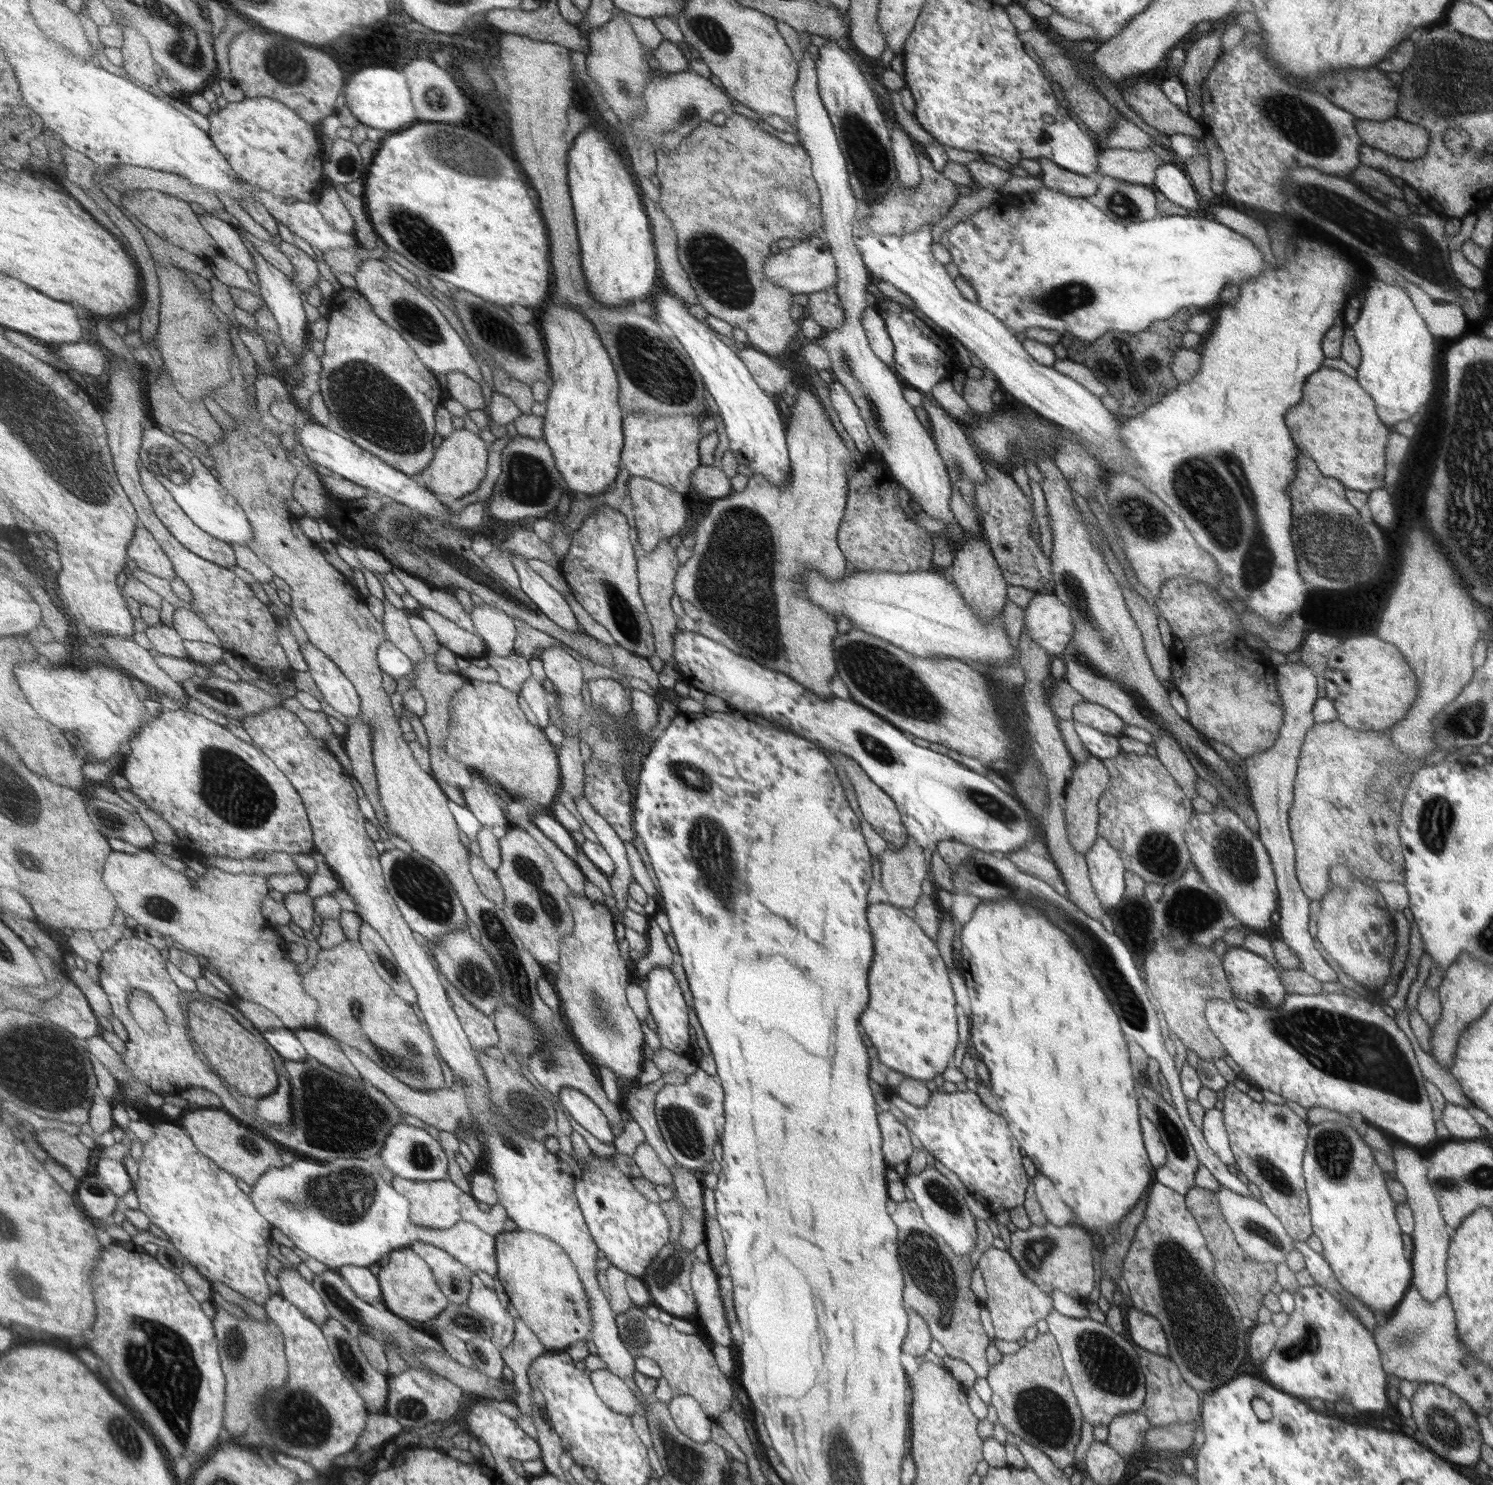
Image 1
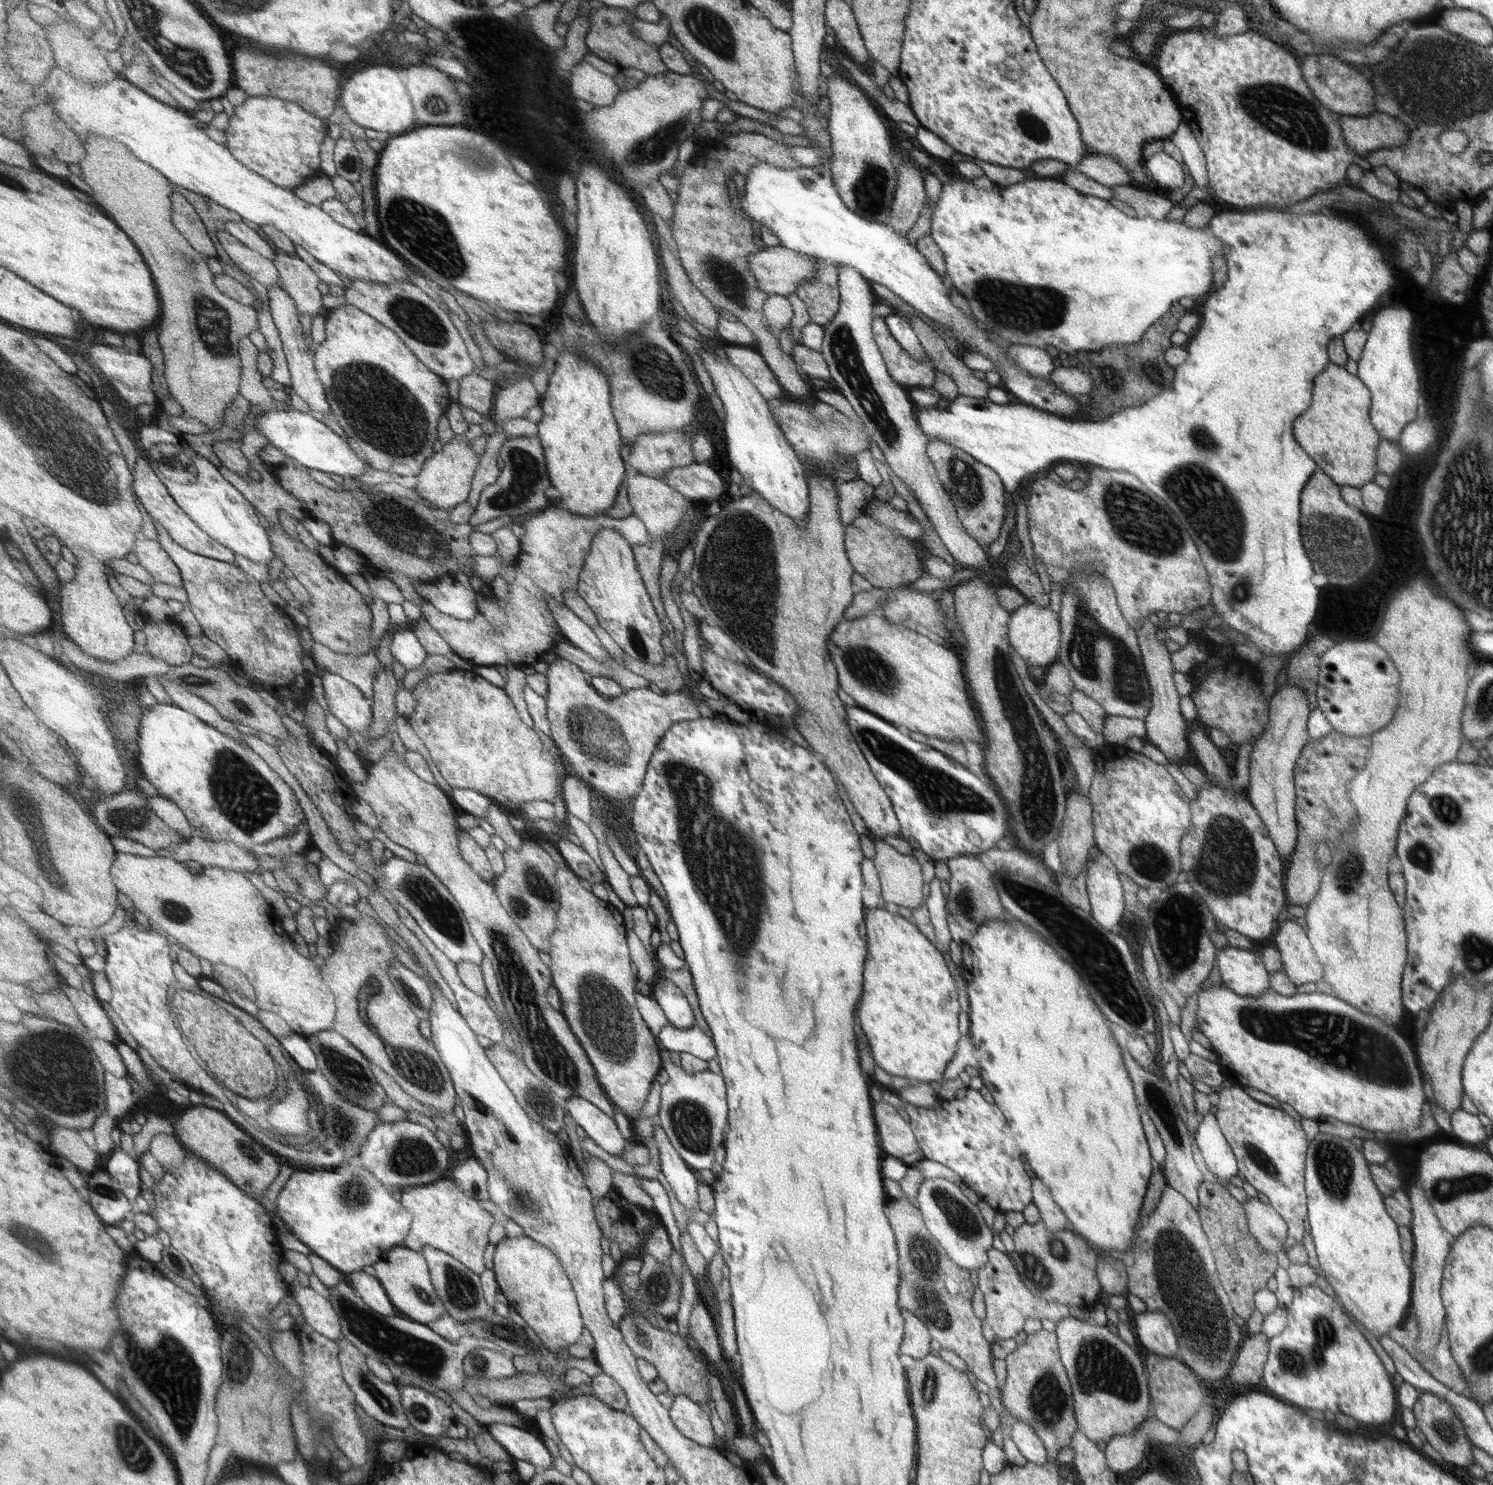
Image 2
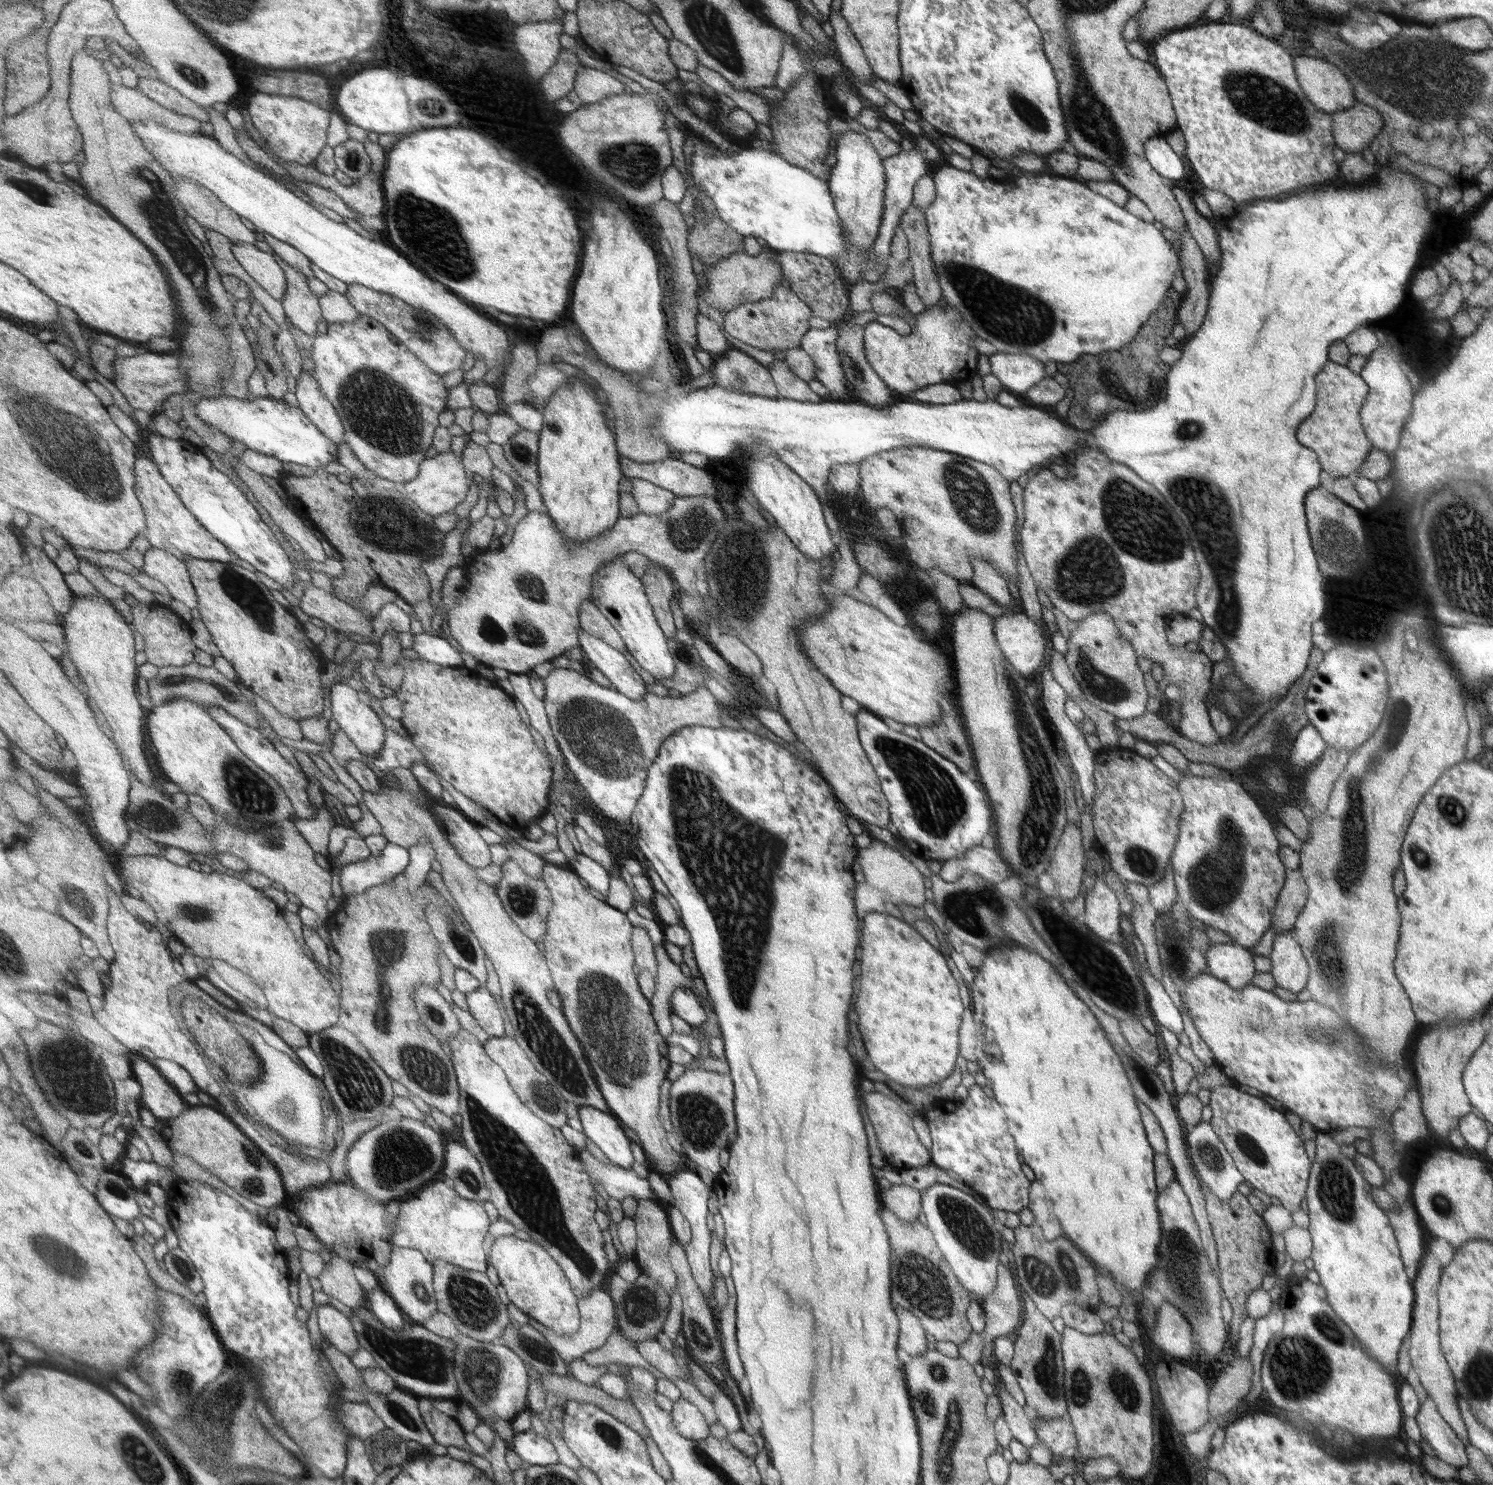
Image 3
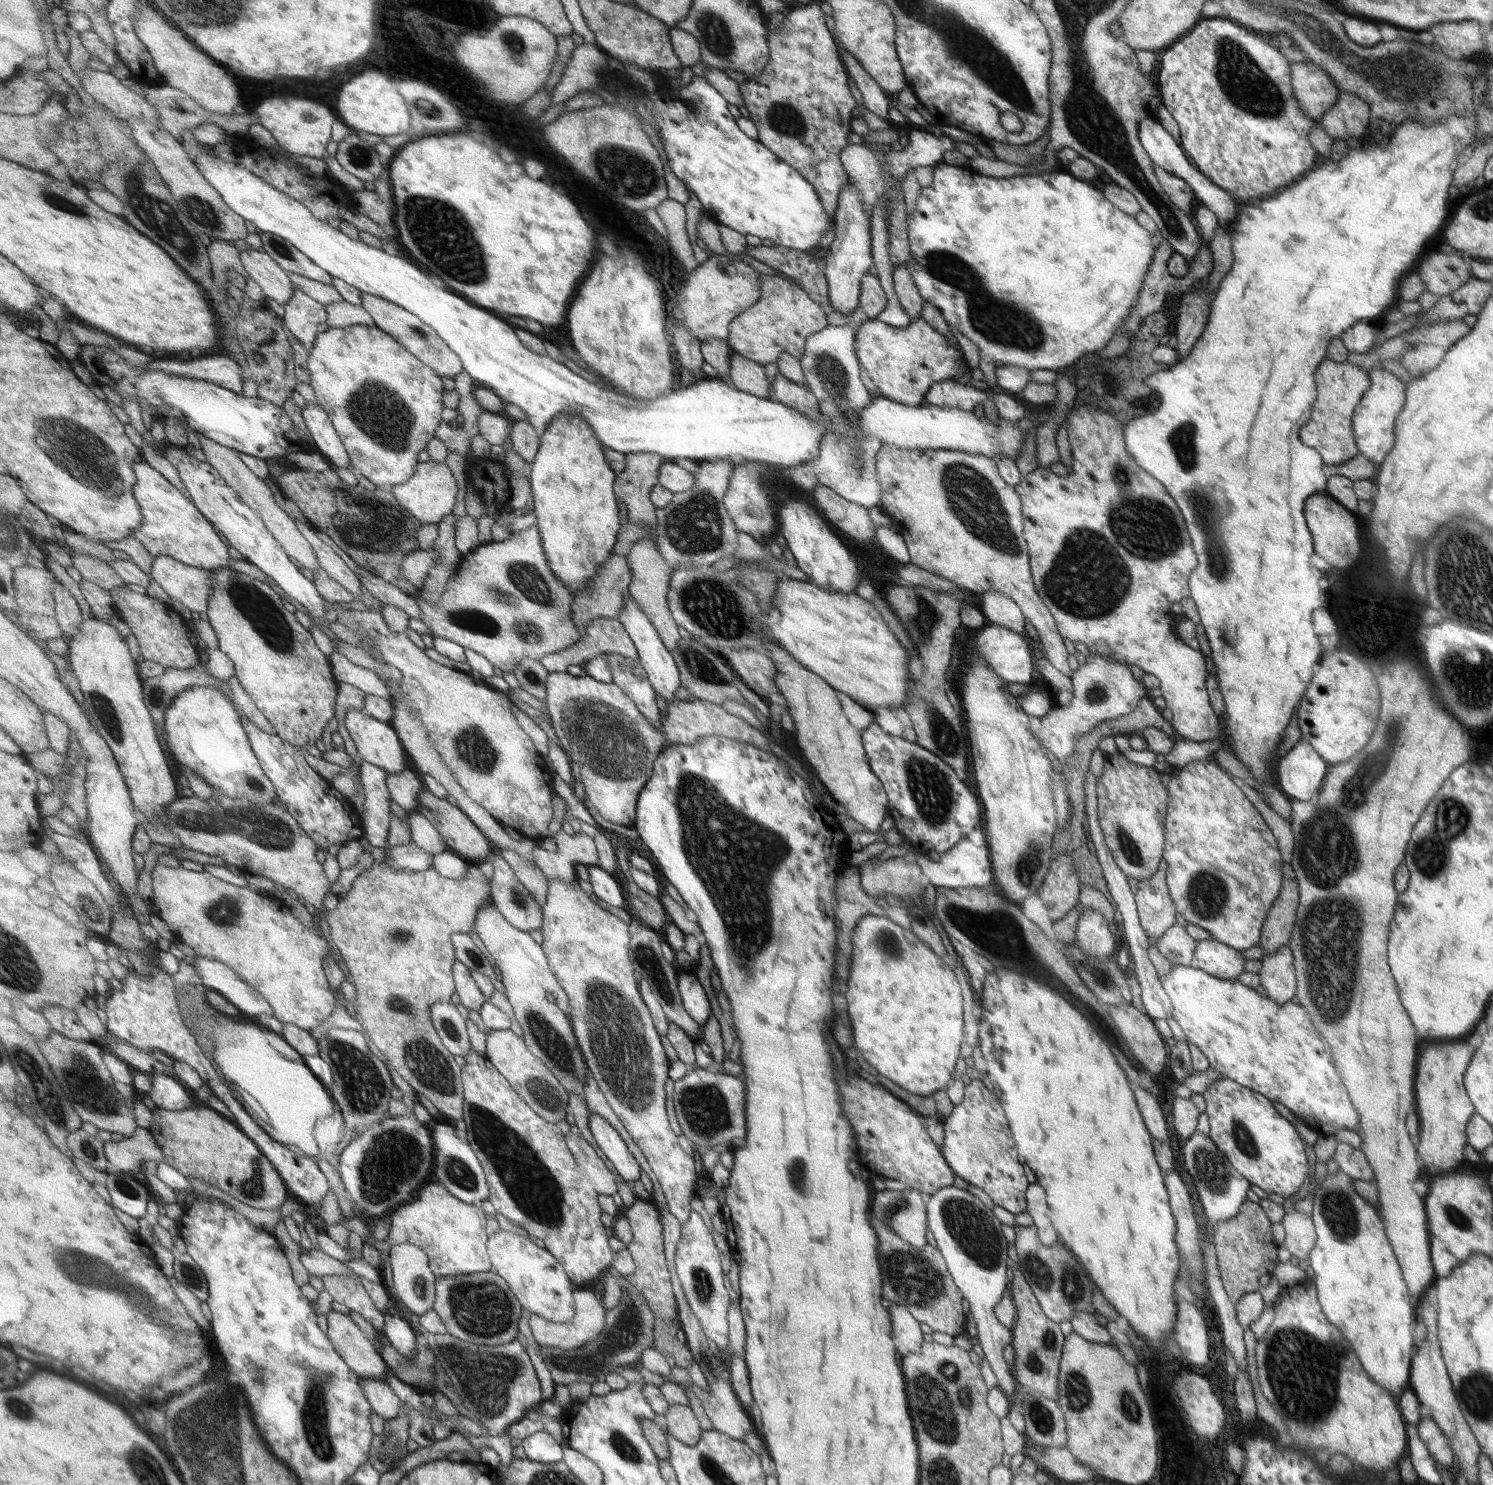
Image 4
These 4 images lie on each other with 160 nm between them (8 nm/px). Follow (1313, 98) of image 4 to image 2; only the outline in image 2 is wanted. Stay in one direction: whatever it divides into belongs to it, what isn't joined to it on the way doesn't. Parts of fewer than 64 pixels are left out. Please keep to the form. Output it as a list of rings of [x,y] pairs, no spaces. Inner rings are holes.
[[[1327,54],[1307,56],[1301,62],[1301,72],[1304,73],[1304,80],[1313,97],[1331,112],[1344,116],[1365,117],[1376,110],[1372,85],[1359,72],[1349,68],[1344,61],[1339,62],[1337,58]]]

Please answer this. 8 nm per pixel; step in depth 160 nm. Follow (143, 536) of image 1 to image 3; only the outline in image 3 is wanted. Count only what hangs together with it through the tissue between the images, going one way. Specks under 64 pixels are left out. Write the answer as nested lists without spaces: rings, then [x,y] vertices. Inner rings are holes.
[[[151,547],[145,553],[143,572],[167,586],[171,598],[179,600],[197,613],[199,600],[192,574],[184,560],[161,548]]]

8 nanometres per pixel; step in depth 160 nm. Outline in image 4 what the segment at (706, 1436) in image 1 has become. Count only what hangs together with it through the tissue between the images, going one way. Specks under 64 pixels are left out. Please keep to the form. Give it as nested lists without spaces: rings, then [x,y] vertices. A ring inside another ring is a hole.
[[[670,1405],[665,1418],[668,1432],[689,1446],[695,1446],[704,1436],[701,1422],[689,1406]]]

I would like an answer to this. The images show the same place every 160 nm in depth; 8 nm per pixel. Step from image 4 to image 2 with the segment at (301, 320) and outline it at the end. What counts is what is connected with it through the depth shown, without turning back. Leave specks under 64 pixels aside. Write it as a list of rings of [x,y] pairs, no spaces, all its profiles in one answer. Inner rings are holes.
[[[277,250],[275,264],[282,278],[281,285],[297,303],[300,314],[318,315],[324,308],[319,275],[298,253]]]

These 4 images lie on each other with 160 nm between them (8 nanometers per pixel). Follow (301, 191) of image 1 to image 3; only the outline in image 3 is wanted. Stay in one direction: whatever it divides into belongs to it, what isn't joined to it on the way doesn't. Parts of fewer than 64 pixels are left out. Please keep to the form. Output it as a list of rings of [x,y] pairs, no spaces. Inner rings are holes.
[[[261,93],[251,98],[248,110],[255,129],[266,141],[262,149],[278,164],[297,162],[305,166],[313,165],[317,156],[327,146],[327,130],[331,120],[331,112],[327,109],[298,97]]]

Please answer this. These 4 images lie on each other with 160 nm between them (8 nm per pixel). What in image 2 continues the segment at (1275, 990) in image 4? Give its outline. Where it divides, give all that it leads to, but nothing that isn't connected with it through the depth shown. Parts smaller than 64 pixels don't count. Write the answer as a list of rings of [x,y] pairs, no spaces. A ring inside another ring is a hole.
[[[1291,917],[1279,924],[1273,942],[1282,960],[1281,971],[1293,984],[1322,980],[1324,967],[1317,960],[1304,929],[1297,922],[1292,922]]]

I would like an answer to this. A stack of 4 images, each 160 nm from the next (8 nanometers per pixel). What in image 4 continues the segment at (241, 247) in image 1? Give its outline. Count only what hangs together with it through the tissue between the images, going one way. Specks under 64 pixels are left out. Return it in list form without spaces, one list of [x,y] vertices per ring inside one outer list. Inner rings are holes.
[[[248,249],[241,251],[240,257],[250,278],[258,284],[266,296],[283,306],[293,298],[296,291],[293,281],[270,254],[261,249]]]

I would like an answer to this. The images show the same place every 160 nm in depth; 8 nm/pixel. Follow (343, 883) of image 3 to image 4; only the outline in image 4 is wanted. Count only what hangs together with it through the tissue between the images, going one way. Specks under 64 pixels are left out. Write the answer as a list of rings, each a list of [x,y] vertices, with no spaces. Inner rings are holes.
[[[412,840],[409,844],[387,847],[386,862],[391,868],[403,871],[428,871],[433,868],[435,854],[429,854]]]

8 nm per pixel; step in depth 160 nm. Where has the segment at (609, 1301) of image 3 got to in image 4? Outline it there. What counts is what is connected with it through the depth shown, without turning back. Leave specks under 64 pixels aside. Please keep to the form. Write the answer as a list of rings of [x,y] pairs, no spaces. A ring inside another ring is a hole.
[[[576,1290],[576,1315],[571,1322],[551,1322],[539,1315],[530,1315],[529,1323],[533,1336],[539,1345],[554,1346],[565,1350],[584,1348],[584,1346],[595,1340],[607,1324],[608,1309],[601,1304],[601,1298],[593,1290]]]

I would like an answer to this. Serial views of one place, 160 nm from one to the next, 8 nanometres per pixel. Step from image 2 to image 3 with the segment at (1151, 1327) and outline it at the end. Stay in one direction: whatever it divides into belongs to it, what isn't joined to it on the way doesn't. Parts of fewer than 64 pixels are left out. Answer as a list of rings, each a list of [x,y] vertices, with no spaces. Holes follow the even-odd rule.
[[[1162,1303],[1156,1308],[1155,1322],[1149,1332],[1151,1342],[1163,1352],[1179,1358],[1187,1358],[1191,1354],[1193,1336],[1191,1324],[1187,1317],[1181,1316],[1175,1305]]]

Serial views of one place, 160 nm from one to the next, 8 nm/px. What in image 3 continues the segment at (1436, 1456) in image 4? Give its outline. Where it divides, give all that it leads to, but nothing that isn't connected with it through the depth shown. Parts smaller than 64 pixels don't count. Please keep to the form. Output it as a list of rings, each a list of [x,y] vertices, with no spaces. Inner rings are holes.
[[[1426,1397],[1415,1413],[1420,1438],[1431,1446],[1434,1454],[1457,1469],[1468,1464],[1465,1442],[1456,1435],[1447,1421],[1440,1415],[1436,1404]]]

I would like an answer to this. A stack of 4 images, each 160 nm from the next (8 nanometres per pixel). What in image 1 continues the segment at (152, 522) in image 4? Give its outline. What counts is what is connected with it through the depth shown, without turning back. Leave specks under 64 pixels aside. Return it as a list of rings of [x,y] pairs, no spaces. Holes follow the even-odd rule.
[[[141,464],[140,470],[144,489],[148,493],[148,497],[152,500],[157,516],[165,523],[165,526],[190,552],[196,553],[197,556],[204,560],[213,561],[214,564],[220,565],[223,568],[234,569],[238,566],[236,552],[230,544],[223,540],[213,538],[211,534],[199,528],[193,522],[193,519],[184,511],[182,506],[175,500],[172,492],[144,465]]]

